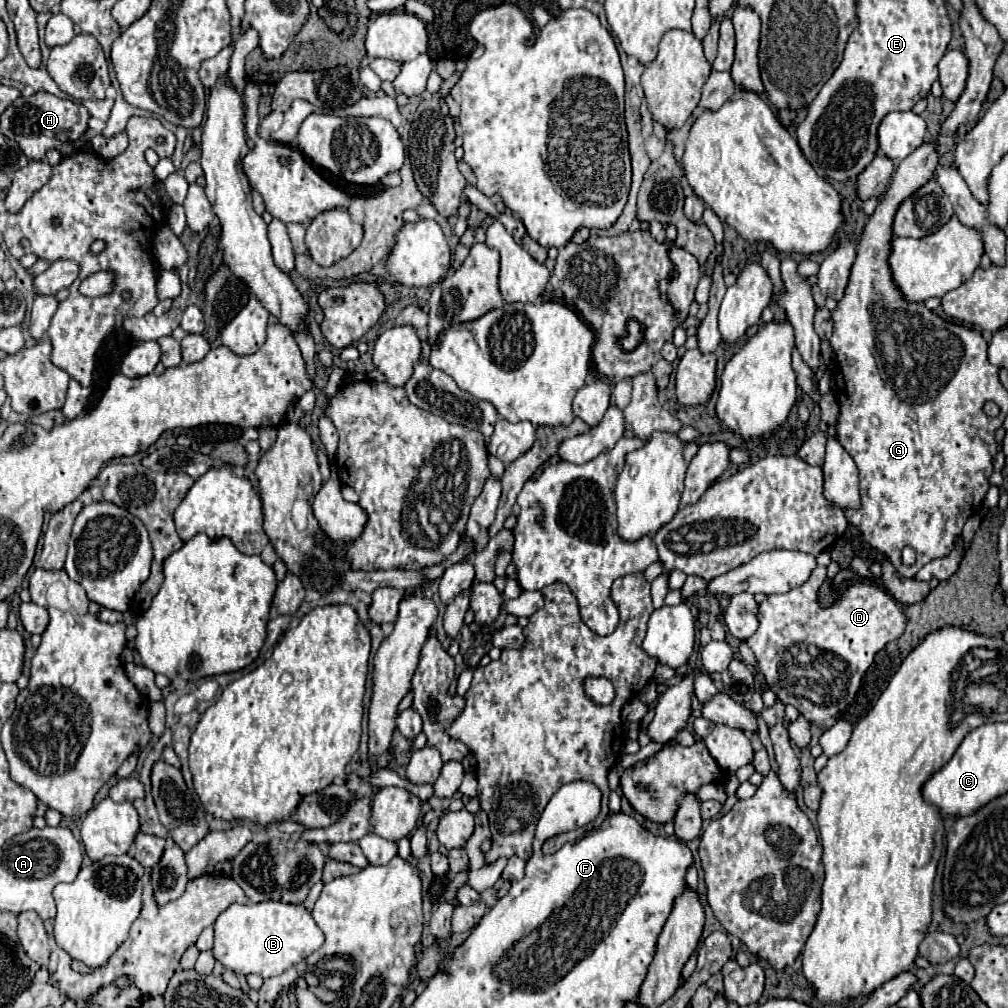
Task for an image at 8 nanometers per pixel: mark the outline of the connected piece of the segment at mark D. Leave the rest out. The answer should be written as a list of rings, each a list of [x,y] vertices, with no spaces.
[[[817,566],[805,584],[785,594],[769,596],[767,602],[759,606],[759,630],[747,640],[749,648],[757,656],[759,670],[765,674],[767,684],[775,692],[775,696],[783,704],[795,706],[809,724],[821,730],[829,730],[853,704],[861,680],[875,660],[875,654],[887,642],[899,638],[907,626],[907,616],[903,614],[899,604],[881,586],[875,584],[851,584],[831,606],[823,608],[819,604],[819,588],[825,582],[825,578],[825,566]]]

